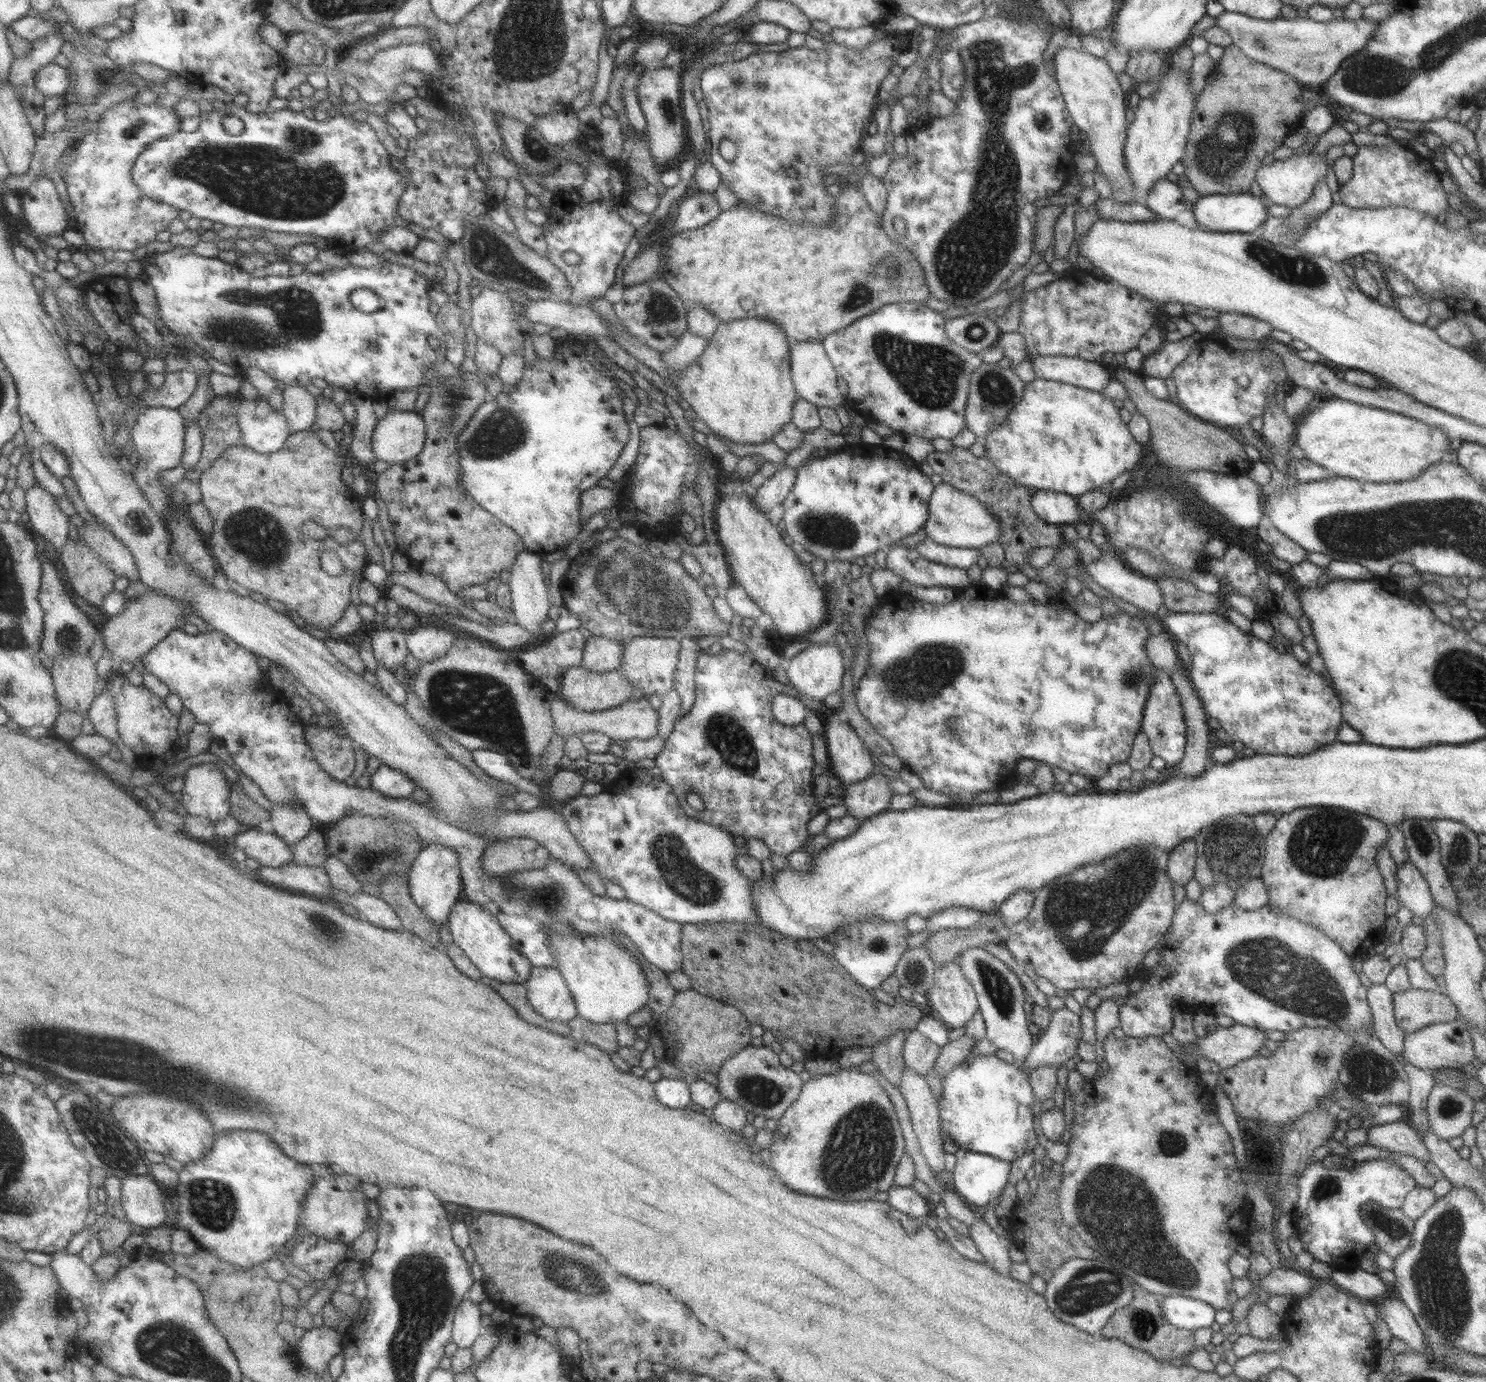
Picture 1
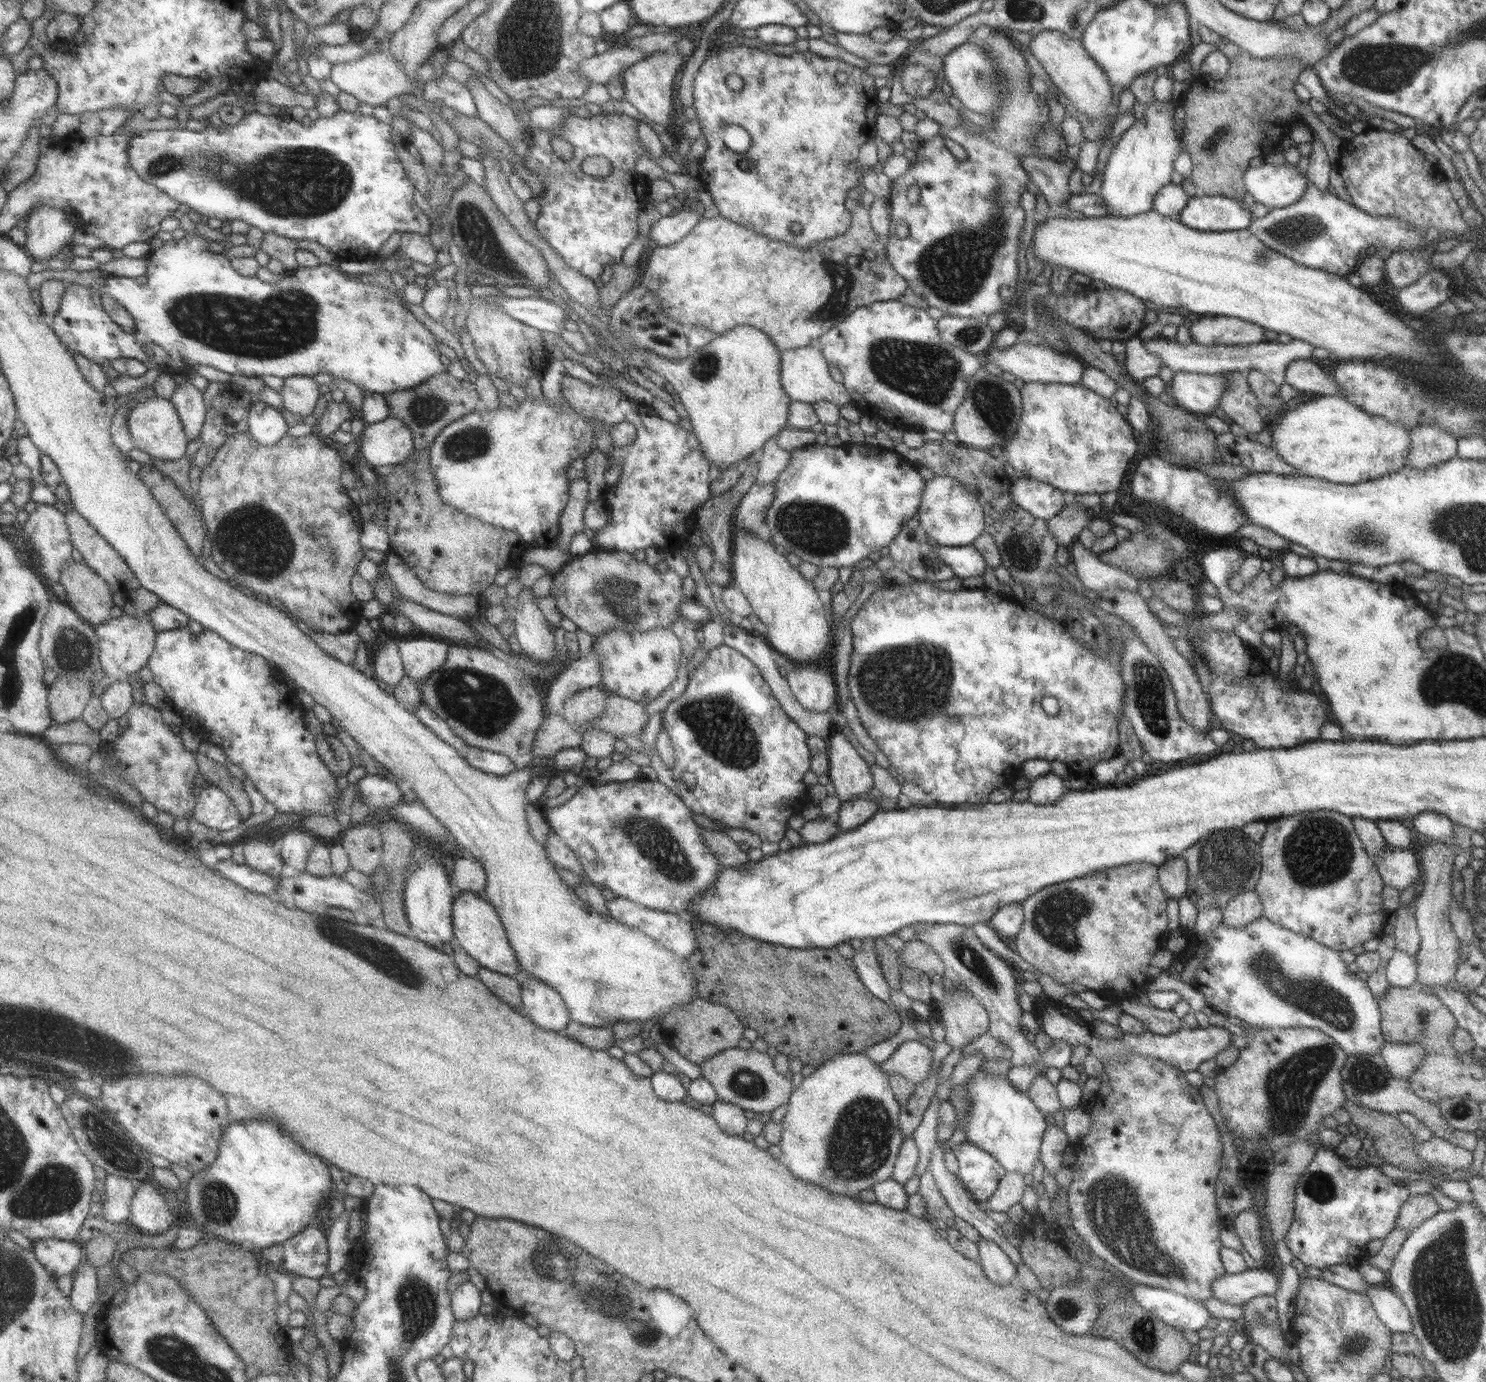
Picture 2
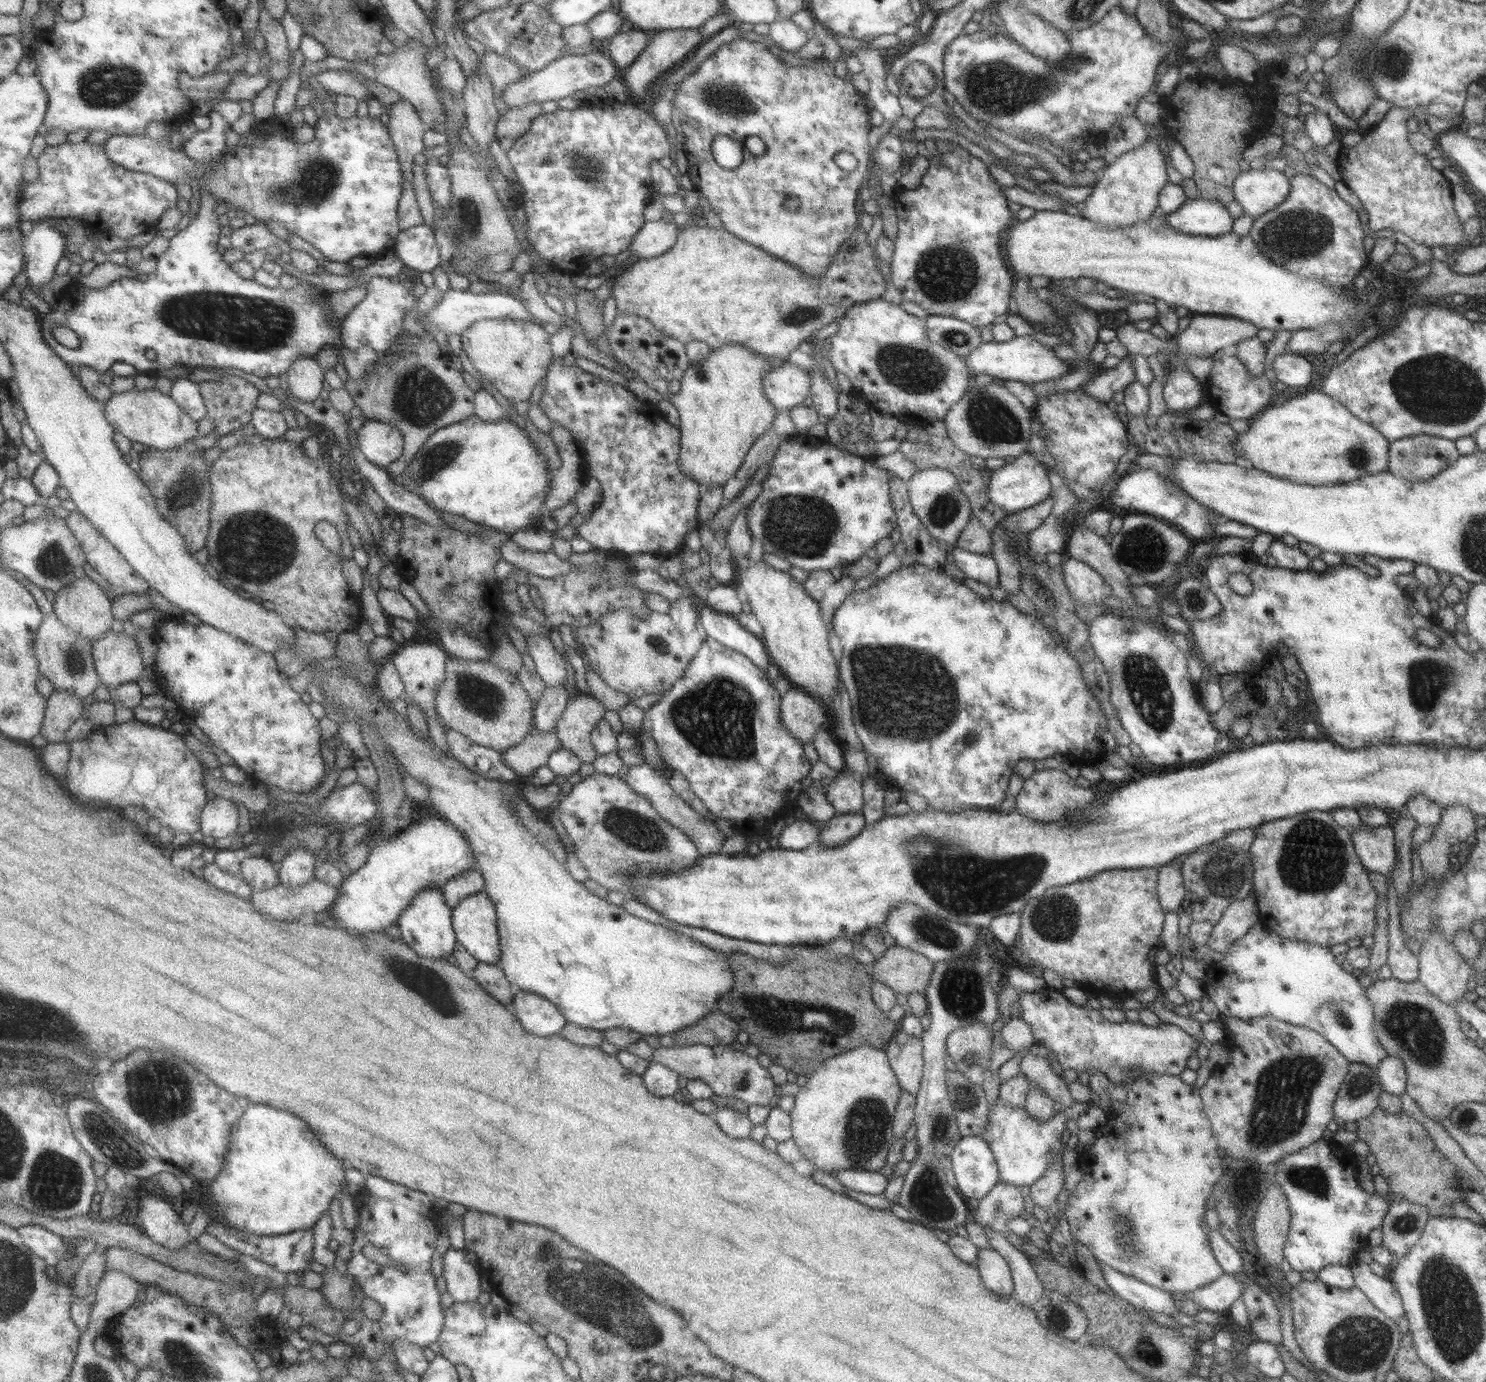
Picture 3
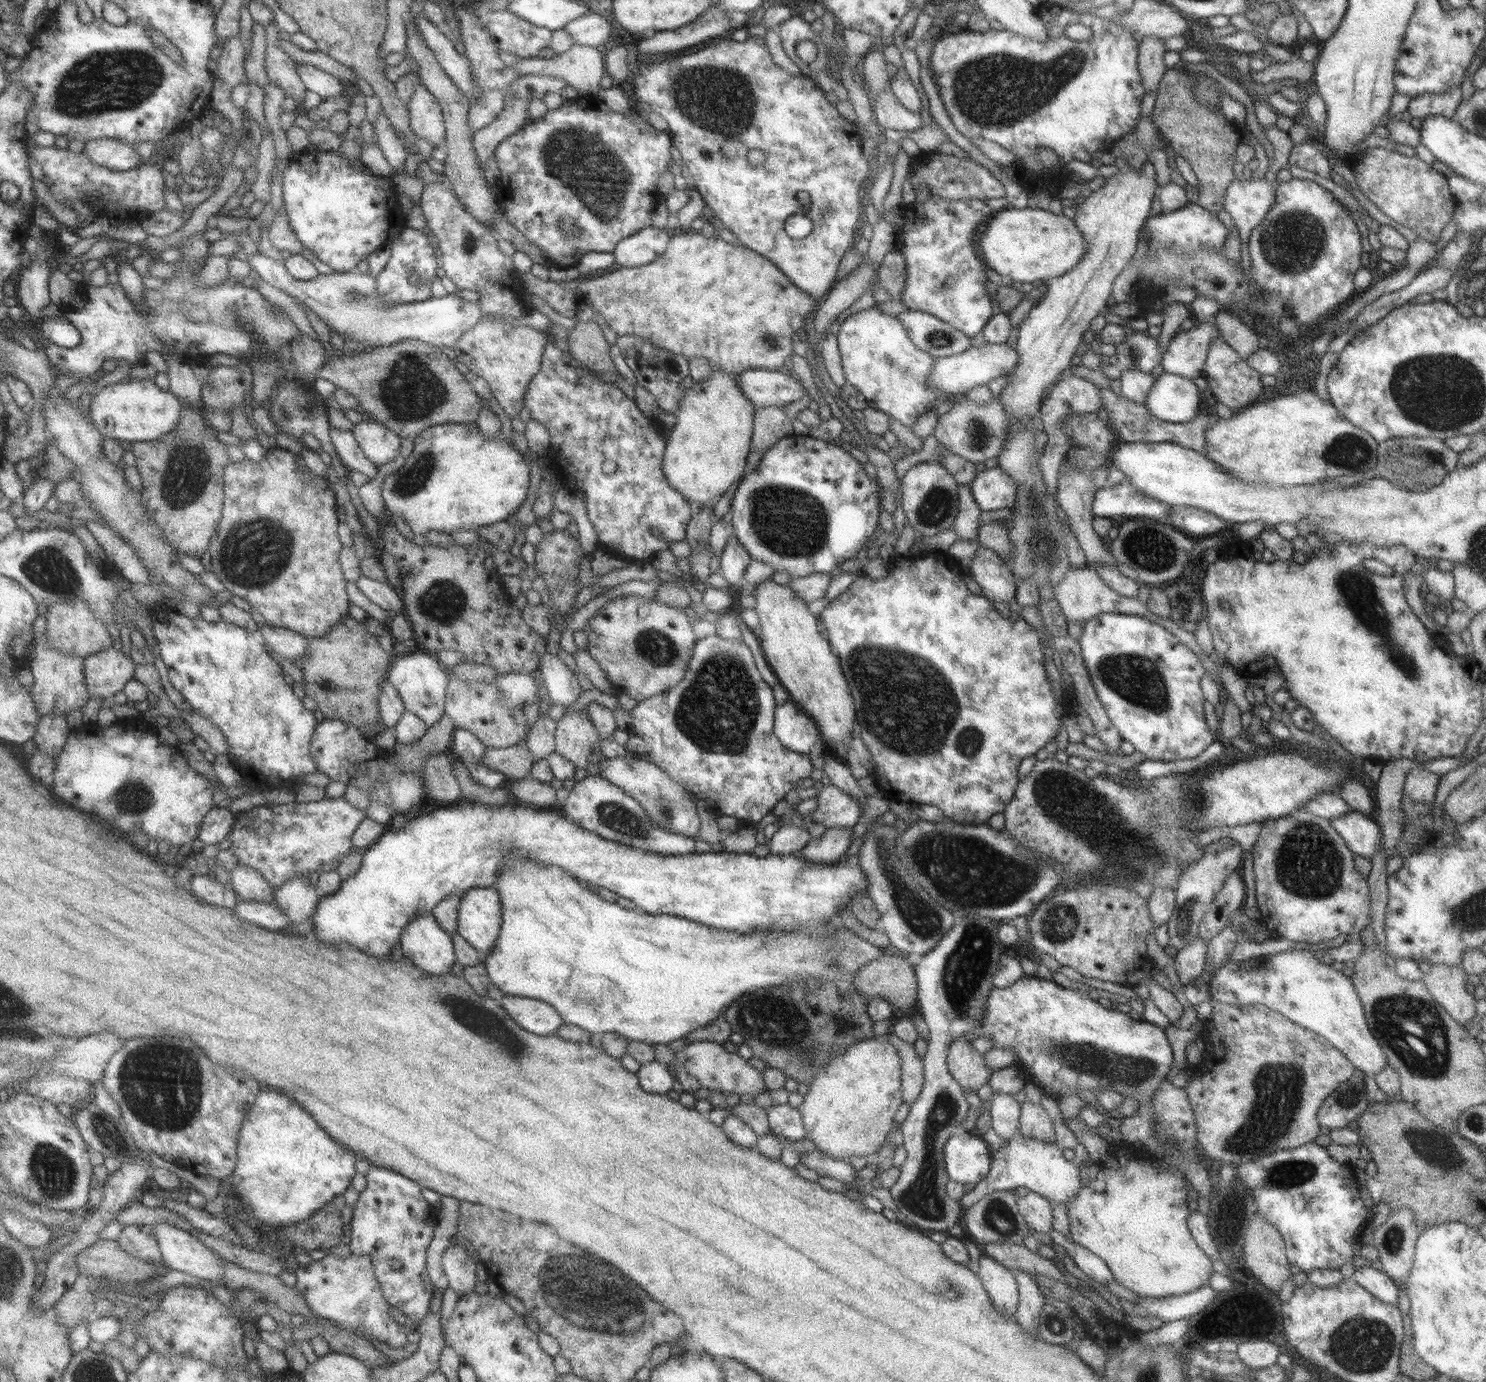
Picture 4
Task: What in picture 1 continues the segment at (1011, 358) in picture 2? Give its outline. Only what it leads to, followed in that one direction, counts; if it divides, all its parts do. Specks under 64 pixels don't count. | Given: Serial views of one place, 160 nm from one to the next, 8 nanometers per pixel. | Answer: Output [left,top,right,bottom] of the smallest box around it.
[1028,355,1113,393]

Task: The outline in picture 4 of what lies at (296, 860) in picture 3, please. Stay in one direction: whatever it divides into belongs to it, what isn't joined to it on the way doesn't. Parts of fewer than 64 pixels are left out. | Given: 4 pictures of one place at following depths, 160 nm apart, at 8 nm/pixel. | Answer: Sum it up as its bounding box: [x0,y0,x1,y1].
[275,873,322,926]

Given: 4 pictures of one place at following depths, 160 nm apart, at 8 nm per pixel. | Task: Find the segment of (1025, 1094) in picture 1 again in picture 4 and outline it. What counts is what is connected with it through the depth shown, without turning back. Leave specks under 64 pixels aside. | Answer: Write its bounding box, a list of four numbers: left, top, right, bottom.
[960,1134,1082,1212]

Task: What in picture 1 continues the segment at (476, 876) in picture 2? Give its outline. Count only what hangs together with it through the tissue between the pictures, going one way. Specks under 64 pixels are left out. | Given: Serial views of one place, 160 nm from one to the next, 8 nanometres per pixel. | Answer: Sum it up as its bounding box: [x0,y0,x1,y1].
[479,837,550,878]

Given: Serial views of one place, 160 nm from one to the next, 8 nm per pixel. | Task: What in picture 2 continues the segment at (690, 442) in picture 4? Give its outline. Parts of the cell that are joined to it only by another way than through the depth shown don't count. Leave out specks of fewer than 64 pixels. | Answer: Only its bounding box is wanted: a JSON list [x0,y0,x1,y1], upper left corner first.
[630,325,791,470]

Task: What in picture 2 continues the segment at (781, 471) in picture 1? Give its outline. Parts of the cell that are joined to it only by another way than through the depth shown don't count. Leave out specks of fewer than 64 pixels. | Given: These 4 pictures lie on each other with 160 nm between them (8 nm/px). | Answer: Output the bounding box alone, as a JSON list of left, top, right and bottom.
[733,482,774,535]

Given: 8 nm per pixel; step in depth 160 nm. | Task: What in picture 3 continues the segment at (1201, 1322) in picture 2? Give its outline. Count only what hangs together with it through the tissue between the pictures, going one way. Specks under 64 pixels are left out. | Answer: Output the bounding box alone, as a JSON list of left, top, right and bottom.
[1098,1262,1179,1316]

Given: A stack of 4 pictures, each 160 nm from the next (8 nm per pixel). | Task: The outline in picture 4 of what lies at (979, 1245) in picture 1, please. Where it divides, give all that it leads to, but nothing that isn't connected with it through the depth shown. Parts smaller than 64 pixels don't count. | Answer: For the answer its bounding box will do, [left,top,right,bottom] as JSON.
[977,1254,1019,1319]

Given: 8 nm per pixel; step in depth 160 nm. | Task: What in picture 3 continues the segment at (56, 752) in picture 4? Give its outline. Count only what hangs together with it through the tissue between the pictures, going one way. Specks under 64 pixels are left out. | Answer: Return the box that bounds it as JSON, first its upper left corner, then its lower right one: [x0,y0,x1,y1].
[41,690,85,743]

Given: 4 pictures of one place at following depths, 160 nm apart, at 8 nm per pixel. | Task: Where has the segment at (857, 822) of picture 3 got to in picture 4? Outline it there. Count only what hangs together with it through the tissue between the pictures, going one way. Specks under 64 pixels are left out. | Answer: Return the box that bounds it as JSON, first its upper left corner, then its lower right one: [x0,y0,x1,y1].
[797,828,851,864]

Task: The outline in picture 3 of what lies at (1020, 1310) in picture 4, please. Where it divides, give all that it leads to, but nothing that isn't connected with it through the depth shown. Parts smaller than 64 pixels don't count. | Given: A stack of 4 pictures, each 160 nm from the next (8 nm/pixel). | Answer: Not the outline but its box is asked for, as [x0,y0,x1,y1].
[981,1227,1045,1307]

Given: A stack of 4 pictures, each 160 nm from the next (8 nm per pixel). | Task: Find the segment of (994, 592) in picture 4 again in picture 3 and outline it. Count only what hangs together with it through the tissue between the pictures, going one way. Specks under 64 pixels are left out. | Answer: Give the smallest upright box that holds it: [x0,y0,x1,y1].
[949,548,999,588]

